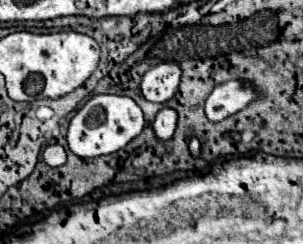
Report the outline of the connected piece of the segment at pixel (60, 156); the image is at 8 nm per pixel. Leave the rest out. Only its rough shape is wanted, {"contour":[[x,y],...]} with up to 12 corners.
{"contour":[[52,143],[44,149],[42,159],[50,167],[66,163],[62,145]]}

